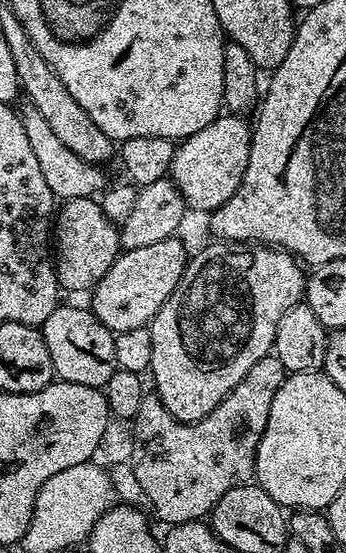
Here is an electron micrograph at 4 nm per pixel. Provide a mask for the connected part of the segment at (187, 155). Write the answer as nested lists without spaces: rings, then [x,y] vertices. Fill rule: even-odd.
[[[224,113],[215,118],[213,124],[201,128],[201,132],[182,139],[176,145],[169,177],[192,211],[210,212],[221,208],[221,204],[237,192],[241,176],[245,176],[249,164],[252,123],[247,121],[246,117],[238,114]]]

